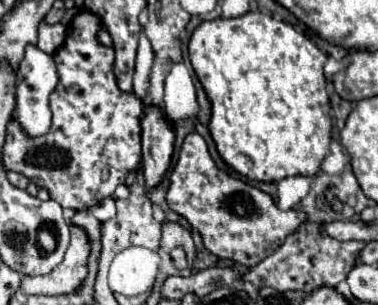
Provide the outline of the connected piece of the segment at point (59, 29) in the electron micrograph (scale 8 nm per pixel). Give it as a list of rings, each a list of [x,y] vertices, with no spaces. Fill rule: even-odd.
[[[41,20],[37,46],[39,46],[41,50],[53,54],[53,52],[57,52],[57,50],[63,46],[63,42],[65,42],[65,32],[67,32],[67,28],[65,28],[63,24],[53,24],[53,26],[51,26],[51,24],[47,24],[47,22]]]

